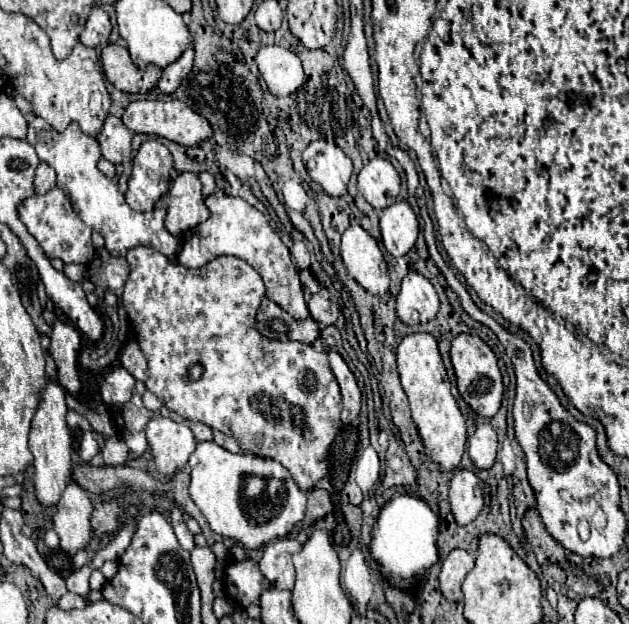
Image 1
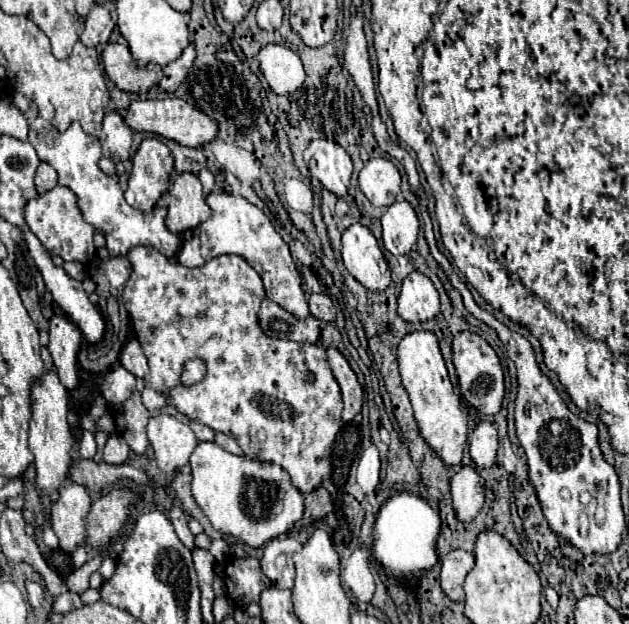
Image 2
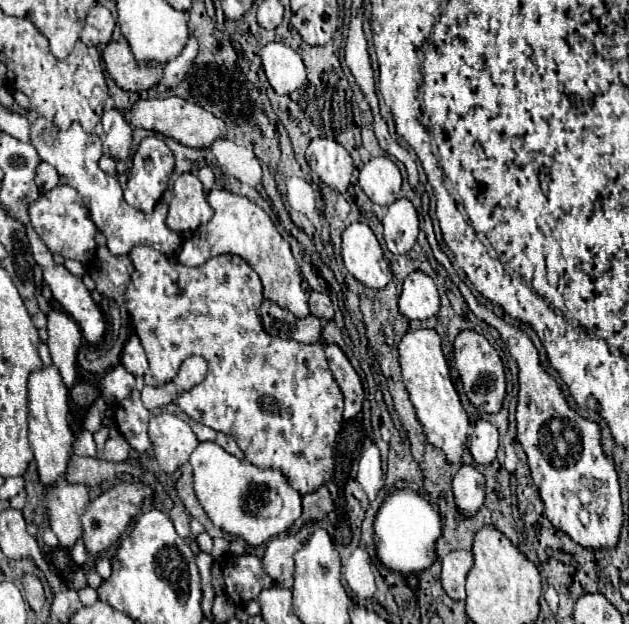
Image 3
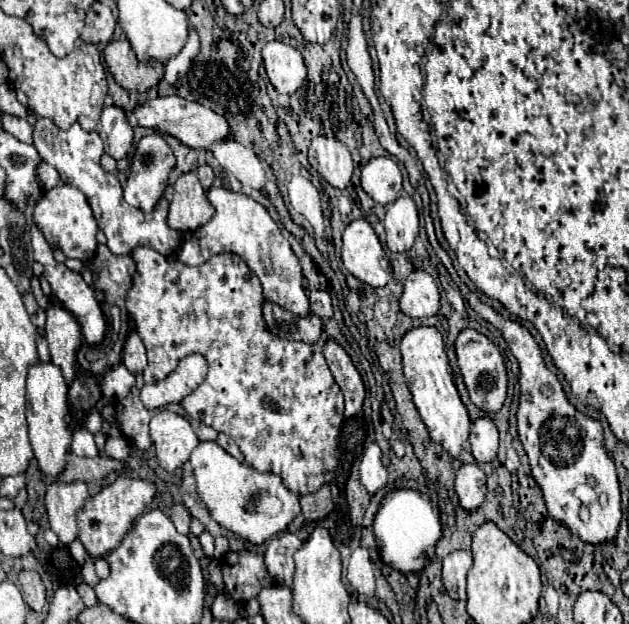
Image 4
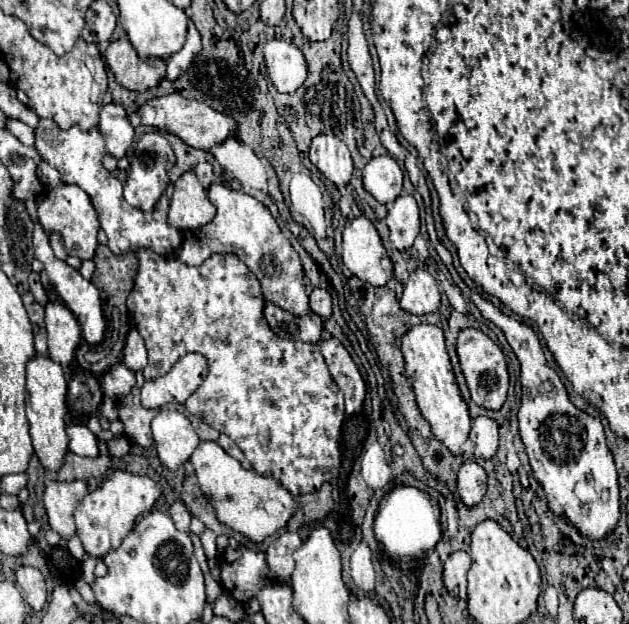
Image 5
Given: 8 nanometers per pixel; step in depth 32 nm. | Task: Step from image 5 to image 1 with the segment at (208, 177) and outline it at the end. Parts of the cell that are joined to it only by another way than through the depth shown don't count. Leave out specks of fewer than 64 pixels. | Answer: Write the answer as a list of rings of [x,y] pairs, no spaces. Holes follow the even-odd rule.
[[[202,172],[199,175],[199,180],[202,184],[202,194],[206,198],[213,194],[216,190],[215,178],[208,172]]]

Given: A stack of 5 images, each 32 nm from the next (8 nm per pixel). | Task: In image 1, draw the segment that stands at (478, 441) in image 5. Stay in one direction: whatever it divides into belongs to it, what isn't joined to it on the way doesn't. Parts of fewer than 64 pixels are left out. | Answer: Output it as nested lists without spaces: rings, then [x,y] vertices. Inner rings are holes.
[[[486,422],[480,424],[476,428],[476,432],[472,436],[468,436],[468,454],[472,458],[472,462],[476,464],[476,468],[492,468],[494,460],[496,460],[496,448],[498,448],[498,440],[496,440],[496,430]]]

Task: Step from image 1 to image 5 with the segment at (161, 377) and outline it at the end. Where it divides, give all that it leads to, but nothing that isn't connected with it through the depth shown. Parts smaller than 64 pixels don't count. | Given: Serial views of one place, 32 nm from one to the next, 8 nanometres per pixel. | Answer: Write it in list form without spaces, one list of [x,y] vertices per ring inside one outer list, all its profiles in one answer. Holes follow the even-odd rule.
[[[146,248],[136,254],[140,268],[126,304],[146,342],[152,376],[166,374],[188,352],[202,354],[208,360],[208,380],[186,400],[190,414],[230,436],[258,474],[278,480],[294,496],[316,492],[324,482],[338,476],[340,432],[346,418],[344,394],[334,384],[318,344],[286,340],[270,330],[262,314],[260,282],[246,264],[232,254],[212,254],[200,266],[188,266],[178,258],[166,258]]]

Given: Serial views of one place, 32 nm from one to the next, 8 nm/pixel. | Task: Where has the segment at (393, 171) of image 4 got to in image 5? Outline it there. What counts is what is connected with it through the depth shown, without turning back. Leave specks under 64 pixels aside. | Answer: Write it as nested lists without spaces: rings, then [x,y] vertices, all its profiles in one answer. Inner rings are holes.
[[[388,154],[372,158],[362,172],[364,188],[382,204],[394,202],[400,196],[402,178],[404,178],[404,174],[402,174],[400,166]]]

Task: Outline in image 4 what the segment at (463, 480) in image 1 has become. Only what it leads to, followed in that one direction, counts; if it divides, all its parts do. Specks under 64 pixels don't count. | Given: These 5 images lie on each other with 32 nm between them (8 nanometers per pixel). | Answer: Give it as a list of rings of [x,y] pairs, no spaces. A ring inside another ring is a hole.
[[[462,464],[454,486],[462,508],[476,510],[486,494],[486,474],[478,464]]]

